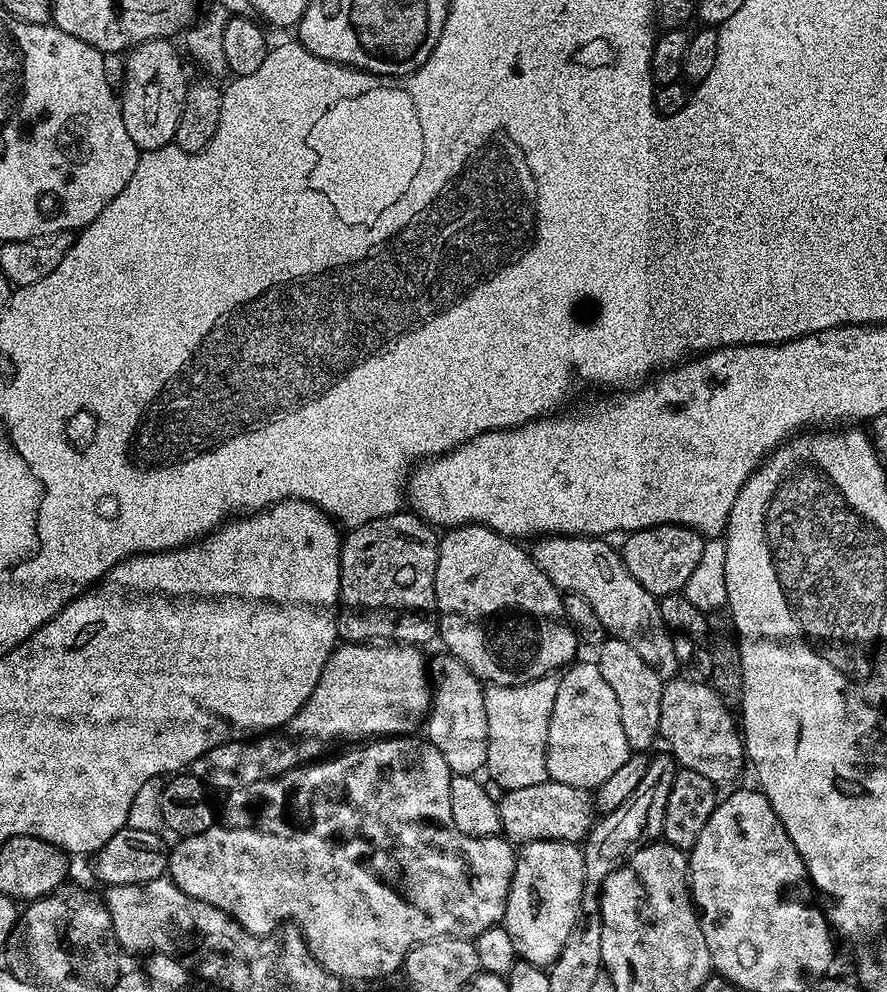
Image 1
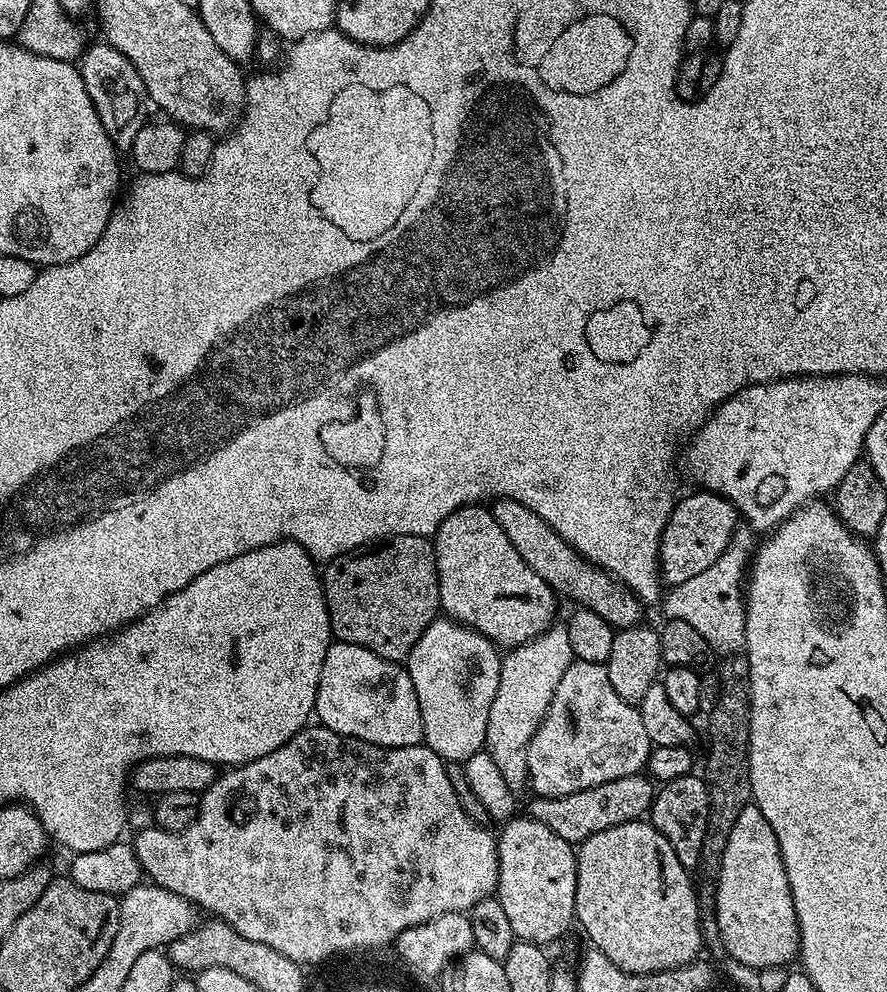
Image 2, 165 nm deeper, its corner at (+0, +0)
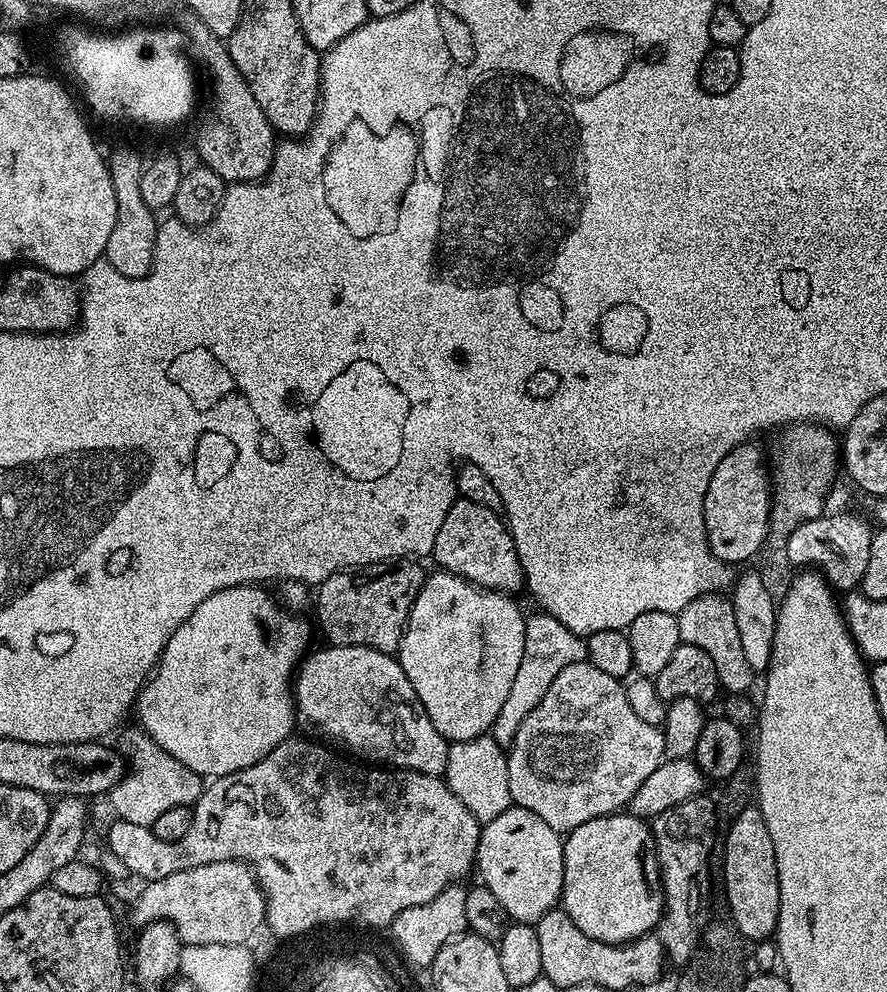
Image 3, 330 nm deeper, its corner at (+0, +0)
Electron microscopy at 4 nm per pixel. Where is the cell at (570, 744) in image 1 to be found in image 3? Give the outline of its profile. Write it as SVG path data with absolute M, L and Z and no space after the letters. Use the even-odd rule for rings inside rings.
M579 660L566 666L566 670L562 670L562 674L554 678L554 682L550 682L550 690L546 690L546 698L542 698L542 702L538 702L538 706L534 706L534 710L526 714L526 722L518 726L518 734L514 734L514 742L511 748L507 749L507 754L513 805L538 814L538 818L542 818L542 822L546 822L546 826L550 826L555 832L567 834L582 826L582 822L590 822L590 818L619 813L628 804L630 798L634 796L634 790L638 790L638 786L642 786L642 782L646 782L646 777L654 774L654 770L658 770L658 766L664 760L664 733L657 725L642 722L642 718L634 714L630 702L626 699L626 690L621 681L610 678L610 674L598 670L598 666L589 664L587 660Z

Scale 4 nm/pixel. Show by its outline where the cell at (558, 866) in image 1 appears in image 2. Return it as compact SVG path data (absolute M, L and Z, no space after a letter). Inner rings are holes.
M527 814L517 815L501 828L504 829L498 832L496 841L498 882L494 895L502 902L502 910L506 910L506 918L517 941L549 946L567 934L576 918L576 848L568 844L566 838L558 838L550 826L542 826L542 822Z

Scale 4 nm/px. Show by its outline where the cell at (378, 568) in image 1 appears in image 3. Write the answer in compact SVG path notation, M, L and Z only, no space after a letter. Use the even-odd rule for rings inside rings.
M412 558L385 564L369 564L367 568L341 570L330 574L315 589L316 620L329 645L353 644L379 652L395 653L402 642L404 627L414 598L422 590L426 569Z

